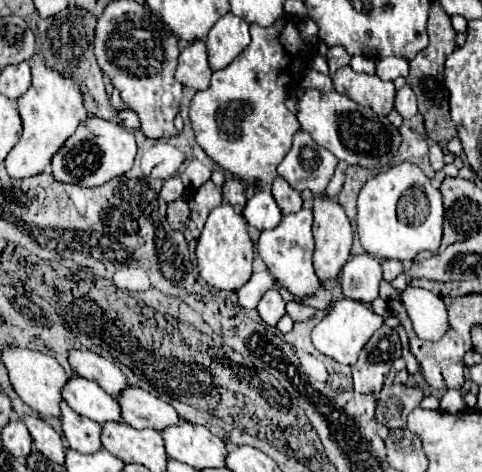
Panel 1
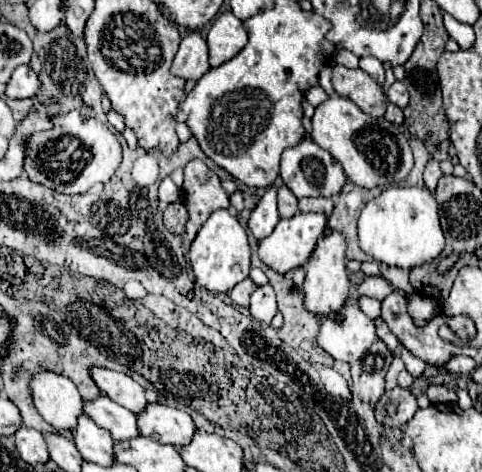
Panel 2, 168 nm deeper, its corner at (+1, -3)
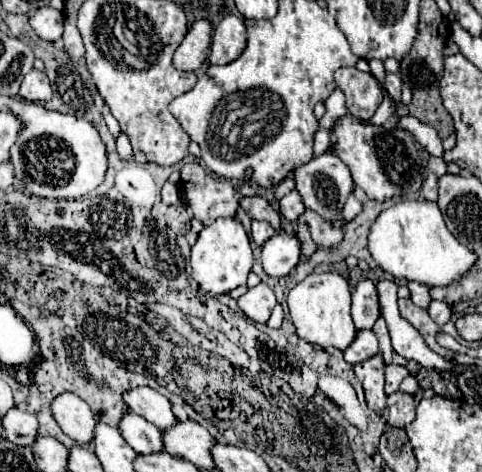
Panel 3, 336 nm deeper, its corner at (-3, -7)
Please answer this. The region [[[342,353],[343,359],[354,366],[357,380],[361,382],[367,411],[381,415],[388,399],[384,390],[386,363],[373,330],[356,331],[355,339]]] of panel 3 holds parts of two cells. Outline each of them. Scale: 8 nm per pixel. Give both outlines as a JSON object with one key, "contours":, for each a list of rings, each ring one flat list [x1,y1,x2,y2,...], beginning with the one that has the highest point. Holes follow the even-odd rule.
{"contours":[[[361,329,356,331,355,339,342,353,343,359,353,366,380,353,378,340,373,334,373,330]],[[381,352,354,365,354,373,364,389,367,411,380,415,388,399,384,390,385,368,386,363]]]}

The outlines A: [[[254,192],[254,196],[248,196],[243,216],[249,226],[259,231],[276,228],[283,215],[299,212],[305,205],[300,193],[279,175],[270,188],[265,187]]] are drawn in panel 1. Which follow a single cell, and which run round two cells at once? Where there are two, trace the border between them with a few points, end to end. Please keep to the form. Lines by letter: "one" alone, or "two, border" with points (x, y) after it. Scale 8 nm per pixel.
A: two, border (270, 188), (271, 196), (283, 214)

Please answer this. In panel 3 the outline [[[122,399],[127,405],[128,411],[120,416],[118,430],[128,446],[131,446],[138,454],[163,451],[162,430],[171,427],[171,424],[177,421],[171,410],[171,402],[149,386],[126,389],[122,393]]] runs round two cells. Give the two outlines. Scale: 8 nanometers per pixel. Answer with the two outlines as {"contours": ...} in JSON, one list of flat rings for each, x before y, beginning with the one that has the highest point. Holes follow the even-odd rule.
{"contours":[[[139,386,126,389,122,393,122,399,129,411,144,417,160,430,171,427,171,424,177,421,171,410,171,402,161,393,154,391,152,387]],[[128,410,123,416,120,416,118,430,128,446,131,446,138,454,164,450,162,430,137,413]]]}

